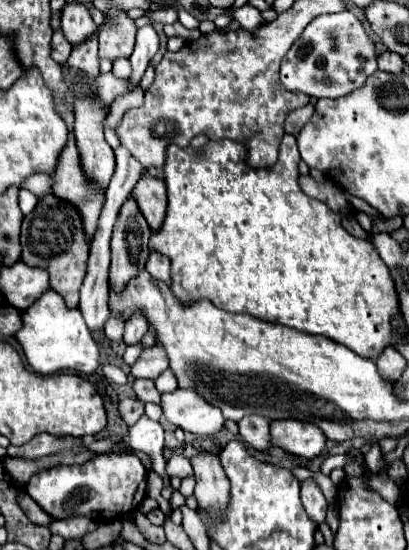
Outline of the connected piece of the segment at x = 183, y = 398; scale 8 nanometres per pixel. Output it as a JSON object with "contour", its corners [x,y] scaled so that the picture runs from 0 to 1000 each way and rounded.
{"contour":[[[430,707],[421,715],[396,715],[391,740],[401,744],[401,755],[416,769],[484,795],[518,795],[548,776],[538,740],[509,733],[474,707]]]}

